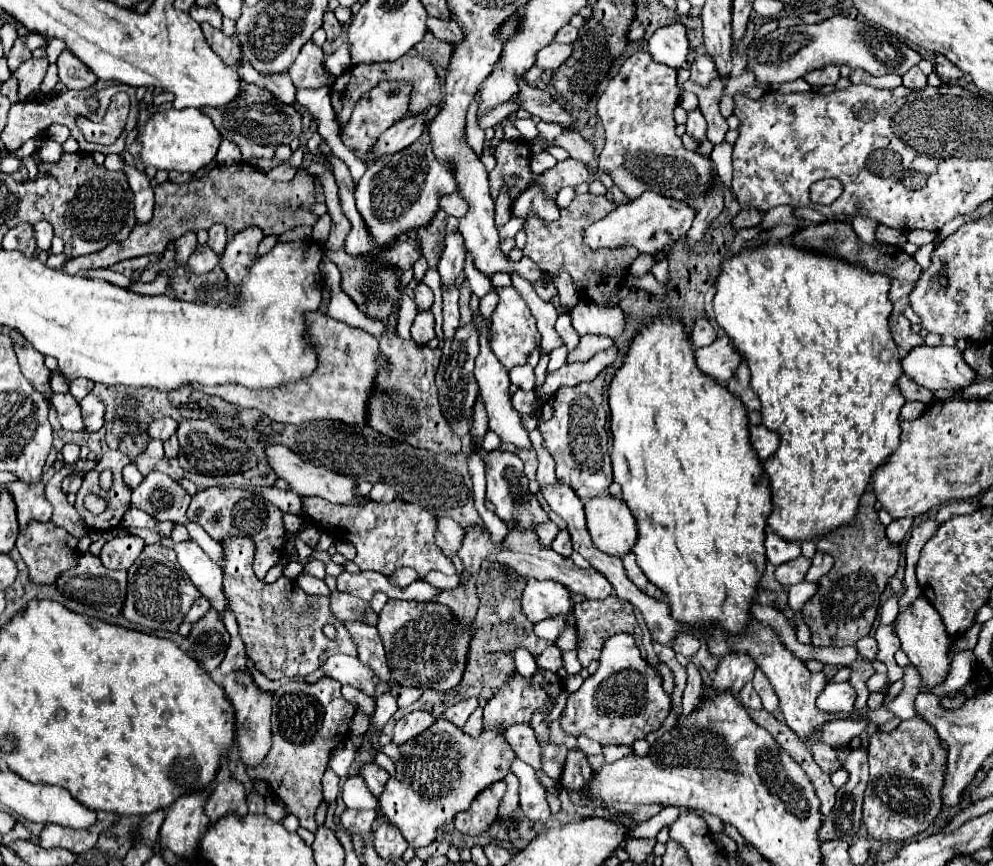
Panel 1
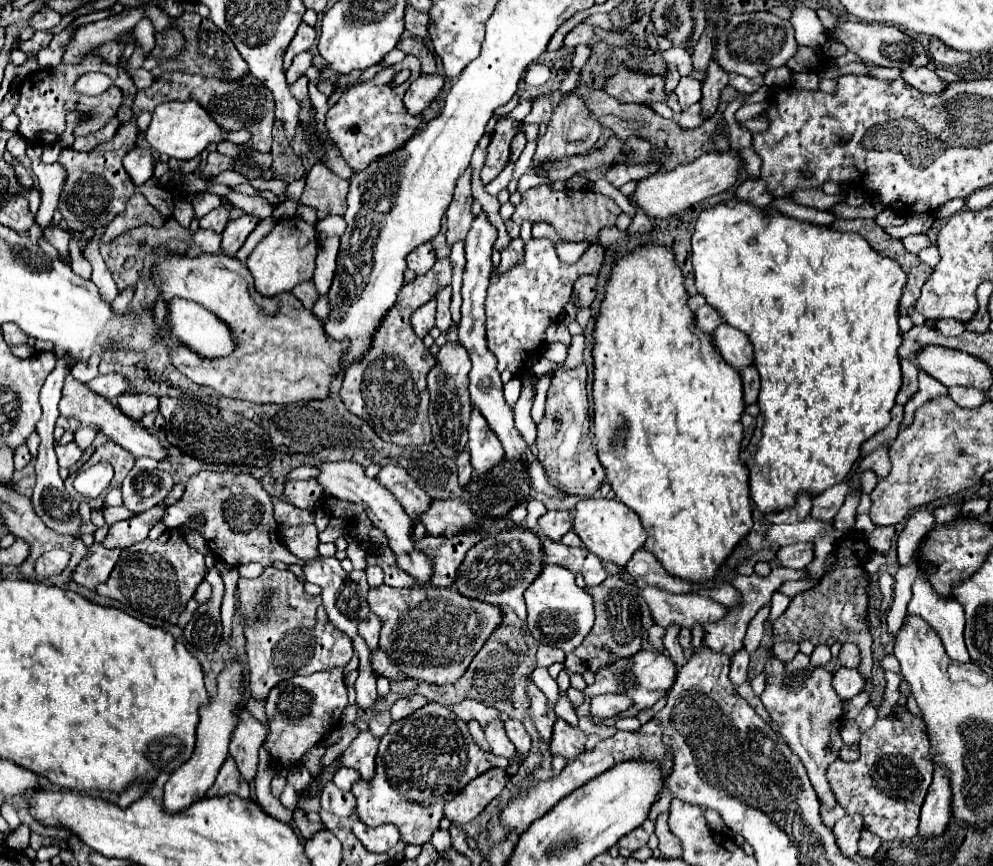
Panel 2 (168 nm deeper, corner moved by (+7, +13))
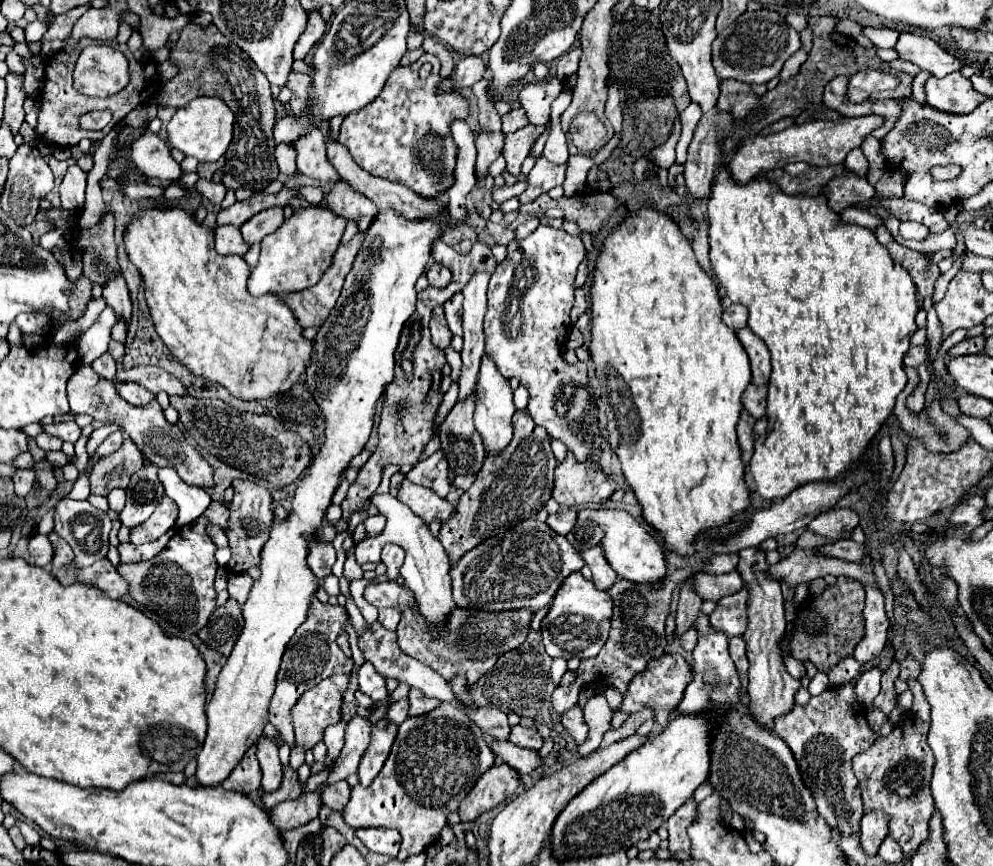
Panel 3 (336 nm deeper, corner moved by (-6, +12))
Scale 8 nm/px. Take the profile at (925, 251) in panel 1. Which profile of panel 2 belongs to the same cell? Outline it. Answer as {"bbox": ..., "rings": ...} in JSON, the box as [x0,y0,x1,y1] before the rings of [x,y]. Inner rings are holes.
{"bbox":[918,246,940,268],"rings":[[[930,246],[930,248],[922,250],[922,252],[918,254],[918,258],[920,258],[924,264],[932,266],[932,268],[940,262],[940,254],[938,254],[938,248],[936,248],[936,246]]]}

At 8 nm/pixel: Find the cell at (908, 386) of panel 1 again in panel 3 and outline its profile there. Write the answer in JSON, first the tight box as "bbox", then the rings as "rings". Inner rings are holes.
{"bbox":[893,369,971,451],"rings":[[[905,369],[905,373],[907,373],[908,377],[907,387],[905,387],[903,393],[897,397],[897,405],[895,405],[893,410],[893,414],[897,418],[902,430],[911,438],[917,437],[921,439],[931,451],[955,451],[957,447],[961,447],[961,445],[967,441],[967,437],[971,437],[971,435],[969,435],[969,431],[965,431],[955,419],[951,419],[949,415],[945,415],[945,413],[941,411],[941,405],[939,405],[937,399],[933,399],[931,405],[925,407],[923,411],[919,411],[919,413],[911,413],[911,411],[909,411],[909,407],[907,407],[907,397],[909,397],[909,395],[915,391],[915,387],[919,385],[919,373],[917,373],[917,369]]]}

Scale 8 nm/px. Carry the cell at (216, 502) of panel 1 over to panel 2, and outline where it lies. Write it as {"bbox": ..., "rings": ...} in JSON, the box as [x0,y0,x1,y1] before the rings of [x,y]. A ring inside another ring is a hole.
{"bbox":[162,472,304,568],"rings":[[[196,472],[188,484],[186,484],[186,492],[182,496],[182,500],[178,500],[176,504],[172,504],[162,522],[166,528],[178,528],[182,526],[184,522],[190,522],[190,516],[194,514],[200,514],[204,516],[202,520],[192,520],[198,528],[200,528],[200,534],[206,538],[212,554],[226,562],[228,566],[242,566],[242,564],[250,564],[250,562],[258,562],[262,564],[264,568],[272,566],[276,560],[284,562],[284,564],[296,564],[301,567],[304,566],[302,560],[296,560],[296,556],[292,556],[292,552],[288,552],[284,548],[284,544],[278,540],[278,524],[274,520],[274,514],[272,514],[272,500],[270,500],[270,494],[262,488],[262,484],[248,476],[248,474],[232,474],[232,472]]]}

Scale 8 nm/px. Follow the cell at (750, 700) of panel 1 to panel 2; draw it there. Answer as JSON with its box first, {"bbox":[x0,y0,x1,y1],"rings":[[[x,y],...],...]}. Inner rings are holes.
{"bbox":[728,648,750,686],"rings":[[[740,648],[736,654],[730,656],[730,674],[728,674],[728,678],[732,680],[734,686],[740,686],[748,680],[746,678],[748,676],[748,660],[750,660],[750,654],[744,648]]]}

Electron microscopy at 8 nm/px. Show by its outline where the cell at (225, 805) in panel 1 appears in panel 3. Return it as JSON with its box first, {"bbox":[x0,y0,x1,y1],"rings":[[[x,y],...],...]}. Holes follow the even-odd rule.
{"bbox":[221,745,261,793],"rings":[[[255,745],[247,749],[241,763],[221,783],[225,789],[229,789],[229,791],[239,789],[239,793],[251,793],[251,791],[257,791],[261,787],[261,769],[259,769],[259,761],[255,757],[255,751],[257,751]]]}

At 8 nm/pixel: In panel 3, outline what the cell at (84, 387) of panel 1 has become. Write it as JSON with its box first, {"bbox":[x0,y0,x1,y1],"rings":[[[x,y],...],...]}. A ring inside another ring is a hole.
{"bbox":[91,353,115,379],"rings":[[[109,353],[101,355],[99,359],[95,359],[95,361],[91,363],[91,367],[93,367],[93,371],[95,371],[97,375],[101,375],[103,379],[113,379],[113,377],[115,377],[115,359],[113,359]]]}

